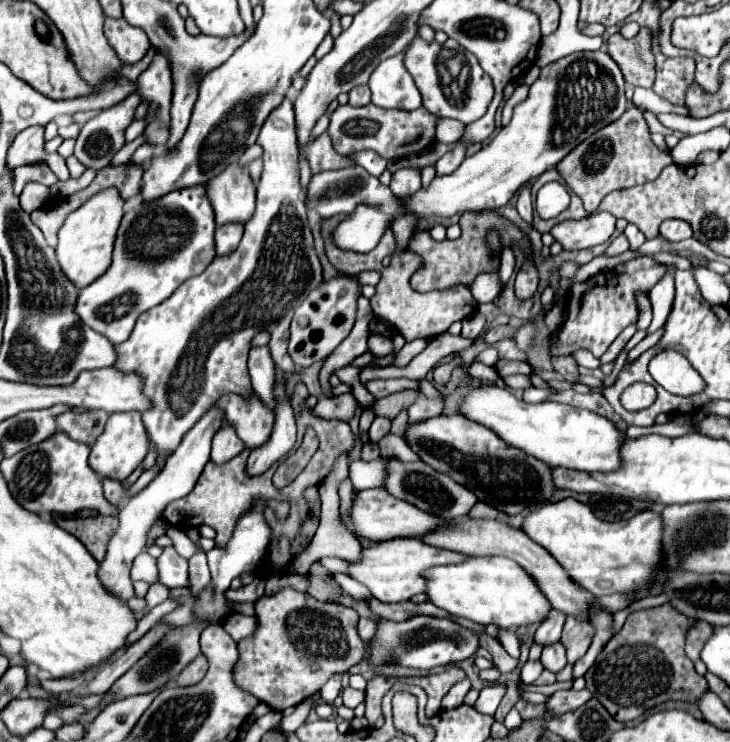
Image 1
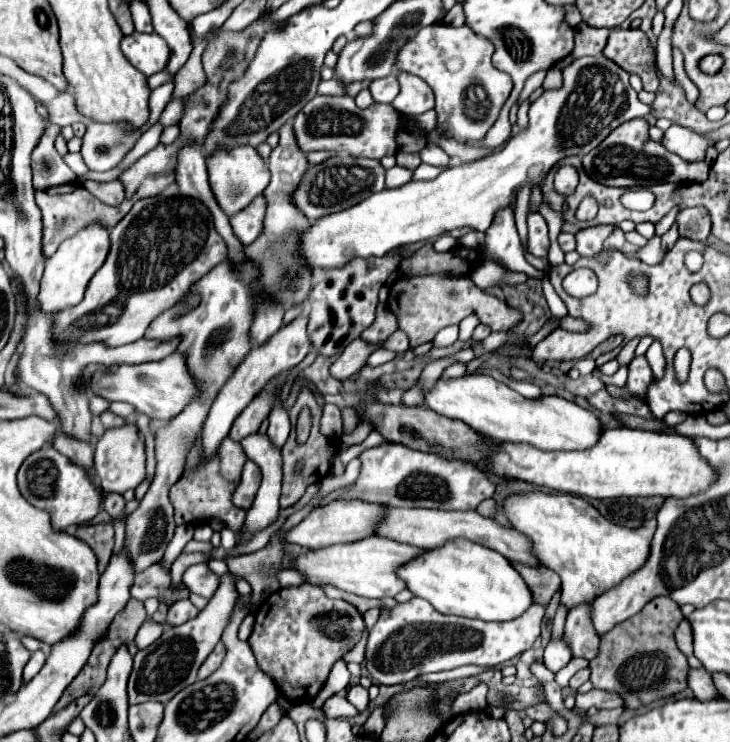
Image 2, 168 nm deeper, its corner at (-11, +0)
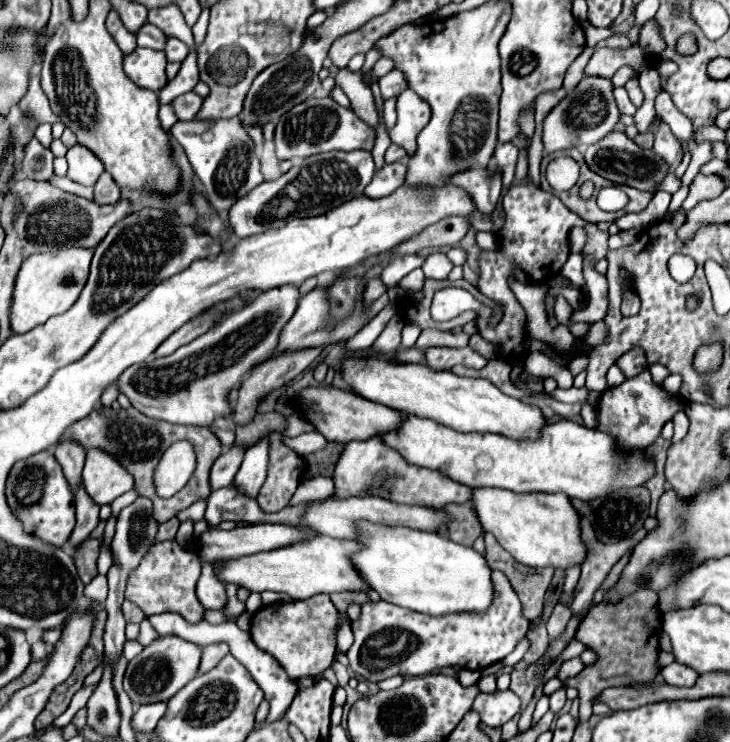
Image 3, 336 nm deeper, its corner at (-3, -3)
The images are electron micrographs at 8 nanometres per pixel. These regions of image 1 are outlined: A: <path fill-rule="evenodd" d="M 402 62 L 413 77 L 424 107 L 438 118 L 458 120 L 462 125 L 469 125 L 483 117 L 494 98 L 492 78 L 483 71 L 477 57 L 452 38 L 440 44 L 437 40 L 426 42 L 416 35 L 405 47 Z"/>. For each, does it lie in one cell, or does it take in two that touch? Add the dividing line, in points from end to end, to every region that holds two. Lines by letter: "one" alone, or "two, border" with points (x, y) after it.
A: one

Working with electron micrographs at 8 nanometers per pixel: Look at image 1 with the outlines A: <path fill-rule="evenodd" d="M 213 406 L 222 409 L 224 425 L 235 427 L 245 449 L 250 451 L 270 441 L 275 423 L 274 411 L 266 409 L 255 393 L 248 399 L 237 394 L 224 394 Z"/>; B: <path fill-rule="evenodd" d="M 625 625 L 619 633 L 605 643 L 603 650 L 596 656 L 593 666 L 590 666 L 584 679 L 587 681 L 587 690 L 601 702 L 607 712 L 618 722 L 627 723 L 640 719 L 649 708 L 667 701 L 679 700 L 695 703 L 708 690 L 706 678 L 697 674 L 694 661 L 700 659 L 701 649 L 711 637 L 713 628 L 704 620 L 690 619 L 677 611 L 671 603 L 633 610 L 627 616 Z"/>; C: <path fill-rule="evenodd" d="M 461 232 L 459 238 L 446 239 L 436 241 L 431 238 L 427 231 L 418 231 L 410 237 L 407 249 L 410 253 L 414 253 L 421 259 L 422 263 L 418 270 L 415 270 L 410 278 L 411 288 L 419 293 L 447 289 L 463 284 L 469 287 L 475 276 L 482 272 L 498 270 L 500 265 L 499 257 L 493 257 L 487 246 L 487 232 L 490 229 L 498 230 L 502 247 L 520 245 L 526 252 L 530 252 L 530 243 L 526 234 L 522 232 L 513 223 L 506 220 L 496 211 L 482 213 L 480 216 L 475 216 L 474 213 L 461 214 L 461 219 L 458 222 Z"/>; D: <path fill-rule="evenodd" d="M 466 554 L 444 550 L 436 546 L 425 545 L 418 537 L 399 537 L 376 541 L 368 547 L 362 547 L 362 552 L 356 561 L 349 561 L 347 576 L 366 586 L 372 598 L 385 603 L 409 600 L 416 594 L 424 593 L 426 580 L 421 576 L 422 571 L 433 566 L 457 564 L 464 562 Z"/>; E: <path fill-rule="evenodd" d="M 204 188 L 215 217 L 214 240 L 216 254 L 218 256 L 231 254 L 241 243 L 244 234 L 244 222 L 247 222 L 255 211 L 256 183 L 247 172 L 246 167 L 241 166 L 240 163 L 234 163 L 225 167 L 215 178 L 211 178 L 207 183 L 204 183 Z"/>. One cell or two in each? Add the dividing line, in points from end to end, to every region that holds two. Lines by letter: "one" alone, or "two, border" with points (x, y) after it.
A: one
B: two, border (693, 620), (686, 630), (683, 647), (684, 653), (693, 661)
C: one
D: one
E: two, border (243, 225), (239, 221), (230, 221), (216, 226)

